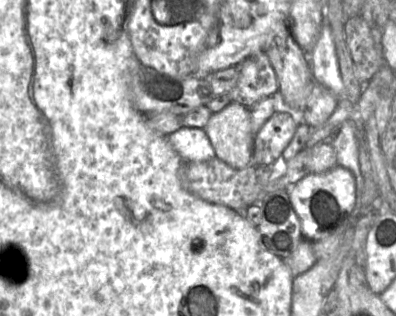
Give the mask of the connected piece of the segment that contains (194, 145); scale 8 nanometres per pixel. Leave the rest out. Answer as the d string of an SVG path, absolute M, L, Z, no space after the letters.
M182 127L167 138L184 162L205 162L216 157L203 128Z

